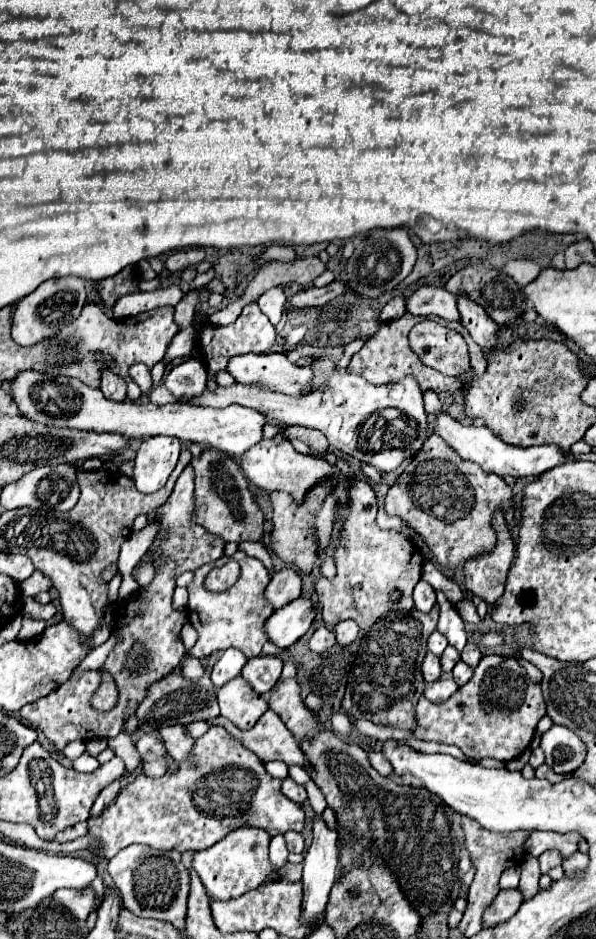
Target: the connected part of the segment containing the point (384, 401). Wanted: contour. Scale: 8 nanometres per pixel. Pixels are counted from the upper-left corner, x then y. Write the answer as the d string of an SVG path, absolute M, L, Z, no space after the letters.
M361 338L350 342L337 363L337 373L325 383L325 389L313 391L307 397L289 397L285 393L269 391L257 383L253 385L233 383L229 387L217 387L215 391L207 387L205 393L201 393L201 397L193 397L193 399L187 397L177 399L161 383L161 385L153 385L147 397L155 405L193 403L201 407L221 407L221 403L241 403L247 407L255 407L275 421L317 429L327 437L331 447L335 447L337 451L355 457L357 461L369 463L377 467L381 473L389 473L395 471L405 459L415 457L421 445L425 445L427 441L427 415L423 411L423 393L413 377L405 377L395 385L393 383L373 385L359 375L347 373L351 357L364 344L365 339Z

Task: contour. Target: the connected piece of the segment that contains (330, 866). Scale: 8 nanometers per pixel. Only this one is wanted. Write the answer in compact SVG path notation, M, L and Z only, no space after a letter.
M315 817L313 821L313 843L305 853L303 859L303 921L311 919L323 919L325 905L329 899L329 891L335 883L335 877L339 875L339 857L337 857L337 831L331 831L321 817Z

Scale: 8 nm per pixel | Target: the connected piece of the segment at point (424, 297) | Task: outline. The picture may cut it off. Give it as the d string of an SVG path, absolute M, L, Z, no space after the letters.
M419 287L409 299L407 299L407 311L413 315L439 315L447 321L459 321L459 309L457 309L457 297L449 293L447 289Z

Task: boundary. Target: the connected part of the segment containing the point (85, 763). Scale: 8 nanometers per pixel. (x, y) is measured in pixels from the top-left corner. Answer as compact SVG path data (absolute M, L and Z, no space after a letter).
M83 753L83 755L79 755L77 759L73 759L73 769L75 771L95 771L99 767L99 763L97 763L97 759L95 757L91 757L89 753Z

